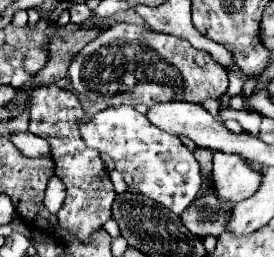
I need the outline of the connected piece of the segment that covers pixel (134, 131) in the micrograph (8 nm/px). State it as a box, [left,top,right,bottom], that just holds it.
[78,106,202,214]

